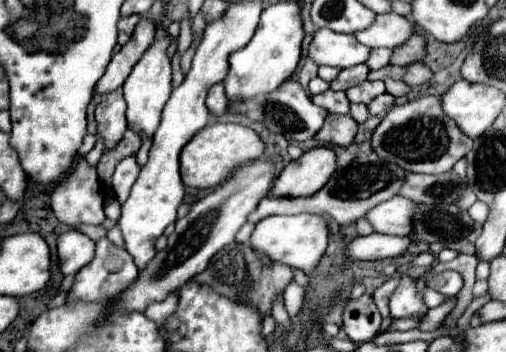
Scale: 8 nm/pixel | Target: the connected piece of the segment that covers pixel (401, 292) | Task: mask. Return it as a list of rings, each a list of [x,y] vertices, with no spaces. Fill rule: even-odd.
[[[401,276],[401,282],[389,300],[389,308],[393,318],[423,316],[427,312],[423,294],[417,290],[417,284],[411,276]]]

